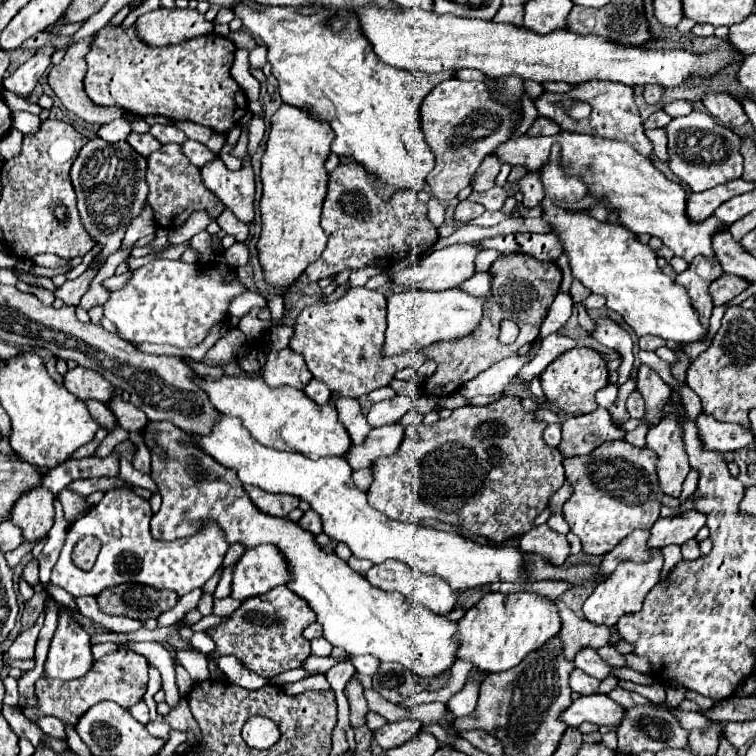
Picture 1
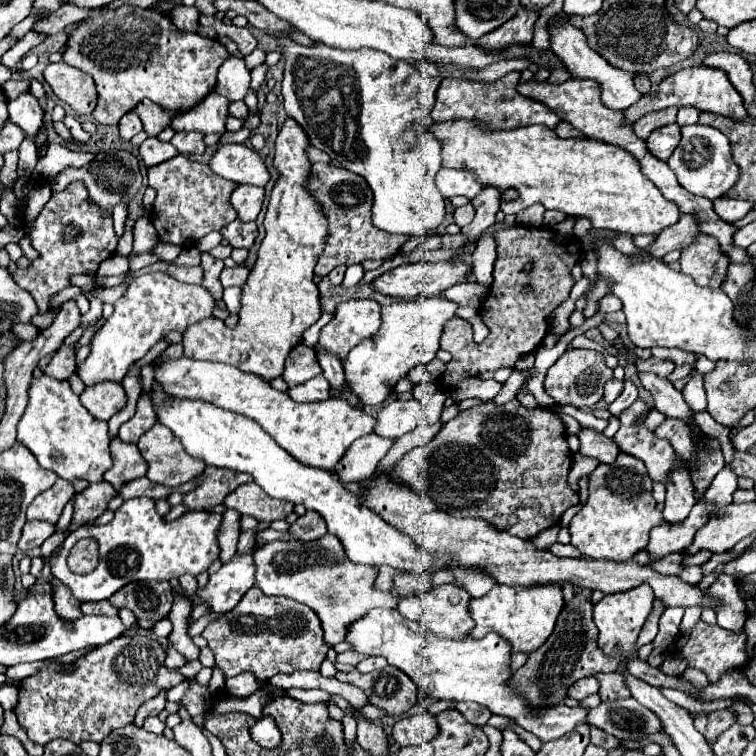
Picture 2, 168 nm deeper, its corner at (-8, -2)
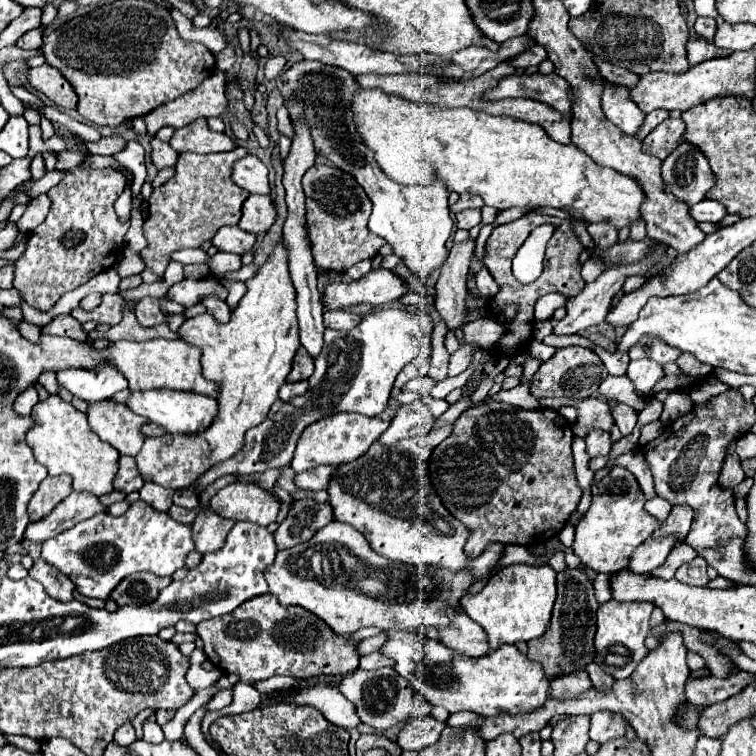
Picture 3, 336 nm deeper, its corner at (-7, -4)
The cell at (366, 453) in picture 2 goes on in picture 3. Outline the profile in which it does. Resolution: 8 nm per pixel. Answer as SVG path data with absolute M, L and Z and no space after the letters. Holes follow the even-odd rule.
M325 464L325 466L313 468L311 472L297 474L295 482L299 482L299 488L303 488L303 490L327 490L335 470L337 470L337 466Z

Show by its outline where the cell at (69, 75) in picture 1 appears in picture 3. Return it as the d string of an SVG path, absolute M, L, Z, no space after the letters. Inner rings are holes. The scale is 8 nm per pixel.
M43 64L39 68L29 70L29 84L45 94L49 100L53 100L59 108L77 108L79 96L75 94L75 88L71 82L57 70L51 68L49 64Z

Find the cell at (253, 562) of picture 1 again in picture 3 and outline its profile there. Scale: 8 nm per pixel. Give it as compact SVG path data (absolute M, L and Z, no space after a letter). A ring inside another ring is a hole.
M333 520L331 524L323 526L311 540L297 544L289 550L279 550L275 556L275 562L265 570L265 580L269 584L269 592L277 596L277 600L283 606L301 606L321 618L337 636L349 636L351 632L365 628L365 626L377 626L381 630L409 630L419 626L447 626L449 618L445 616L443 608L455 606L459 608L459 600L465 594L465 590L471 586L471 576L463 576L463 572L453 574L445 568L415 568L415 564L395 564L379 554L375 554L361 532L351 528L351 524L343 524ZM341 552L349 552L355 560L353 564L359 564L359 574L353 574L353 570L345 570L341 564Z

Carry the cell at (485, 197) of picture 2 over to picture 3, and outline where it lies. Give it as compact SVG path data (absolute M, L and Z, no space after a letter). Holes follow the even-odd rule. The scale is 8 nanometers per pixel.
M473 238L453 244L453 248L449 250L447 262L441 268L441 276L437 280L435 308L449 328L457 328L463 324L465 296L467 296L465 280L473 258L473 248L475 248Z

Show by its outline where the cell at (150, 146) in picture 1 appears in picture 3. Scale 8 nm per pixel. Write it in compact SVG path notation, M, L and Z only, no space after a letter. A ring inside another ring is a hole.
M159 138L151 140L151 160L159 170L165 166L173 166L177 162L177 158L179 158L179 154L169 144L161 142Z

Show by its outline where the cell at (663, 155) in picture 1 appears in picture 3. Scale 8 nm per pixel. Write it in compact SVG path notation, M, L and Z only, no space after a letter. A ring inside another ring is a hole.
M667 118L661 122L645 140L643 140L643 152L657 156L659 160L665 160L679 144L685 134L683 120Z

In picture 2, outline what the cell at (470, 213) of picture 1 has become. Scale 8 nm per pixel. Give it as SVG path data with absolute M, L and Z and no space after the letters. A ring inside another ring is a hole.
M464 204L460 208L454 210L454 222L462 228L462 226L468 226L474 218L474 206L472 204Z

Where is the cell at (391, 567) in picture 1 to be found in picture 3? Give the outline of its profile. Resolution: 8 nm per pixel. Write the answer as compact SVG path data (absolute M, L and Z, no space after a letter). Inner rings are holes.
M451 606L445 612L449 616L449 626L437 628L439 642L459 654L485 656L489 652L489 646L483 628L479 628L479 624L473 622L465 612L455 612Z

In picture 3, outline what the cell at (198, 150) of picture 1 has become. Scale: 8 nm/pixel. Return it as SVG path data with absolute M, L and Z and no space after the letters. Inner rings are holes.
M247 154L233 164L233 182L251 194L271 192L267 174L267 166L253 154Z

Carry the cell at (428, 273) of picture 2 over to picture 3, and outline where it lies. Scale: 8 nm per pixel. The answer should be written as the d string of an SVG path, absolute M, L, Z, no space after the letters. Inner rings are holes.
M377 268L355 282L333 282L323 294L323 306L327 310L341 310L351 304L373 304L383 306L399 300L409 292L407 282L393 270Z

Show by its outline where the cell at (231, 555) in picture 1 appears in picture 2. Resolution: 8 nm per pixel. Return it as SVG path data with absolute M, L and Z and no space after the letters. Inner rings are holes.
M306 510L304 516L300 516L296 522L290 524L288 532L278 532L278 530L264 530L260 532L256 538L262 538L264 542L272 542L272 540L314 540L320 538L322 534L326 534L326 526L324 520L320 518L320 514L315 511Z

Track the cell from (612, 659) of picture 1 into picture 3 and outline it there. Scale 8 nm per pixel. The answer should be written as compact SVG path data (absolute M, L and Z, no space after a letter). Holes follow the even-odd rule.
M739 672L731 678L713 678L713 676L689 676L685 682L685 698L693 706L711 706L717 702L725 702L733 694L737 694L745 684L751 684L755 674Z

